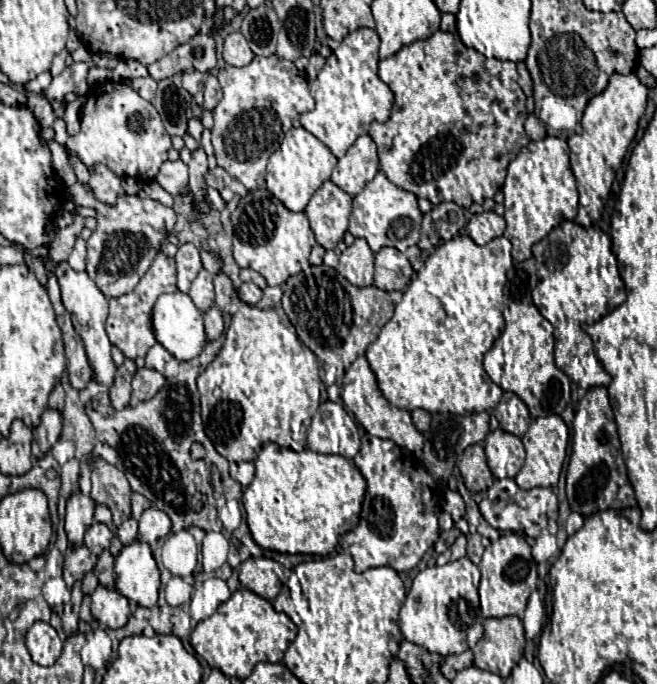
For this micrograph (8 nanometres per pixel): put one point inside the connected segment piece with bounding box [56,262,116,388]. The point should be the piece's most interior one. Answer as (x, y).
(80, 295)

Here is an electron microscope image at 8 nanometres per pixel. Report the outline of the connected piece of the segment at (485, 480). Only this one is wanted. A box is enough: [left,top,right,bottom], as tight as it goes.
[460,444,494,492]

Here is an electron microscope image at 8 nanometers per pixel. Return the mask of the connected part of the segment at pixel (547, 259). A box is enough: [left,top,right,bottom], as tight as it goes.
[532,222,627,390]

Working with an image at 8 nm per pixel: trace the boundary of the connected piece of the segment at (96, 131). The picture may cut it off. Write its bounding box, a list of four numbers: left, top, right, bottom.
[66,82,172,184]

